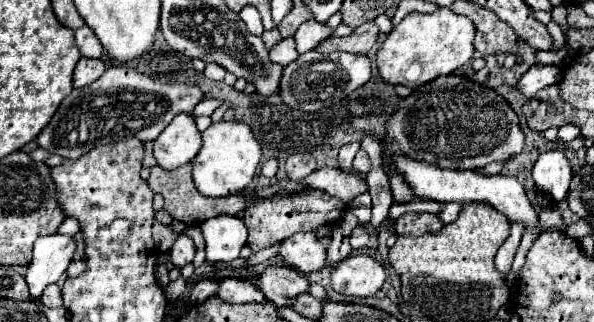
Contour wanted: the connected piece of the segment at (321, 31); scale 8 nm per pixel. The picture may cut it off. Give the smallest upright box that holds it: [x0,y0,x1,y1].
[295,20,333,54]

